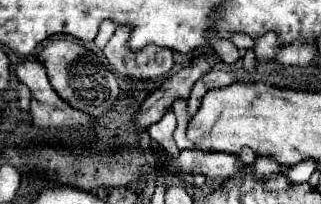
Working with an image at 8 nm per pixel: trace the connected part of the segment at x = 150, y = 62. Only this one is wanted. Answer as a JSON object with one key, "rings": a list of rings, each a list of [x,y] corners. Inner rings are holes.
{"rings":[[[117,27],[117,31],[103,49],[103,55],[115,73],[131,79],[151,81],[167,75],[175,65],[173,53],[169,49],[149,45],[137,53],[131,53],[127,49],[127,41],[129,41],[129,29]]]}

